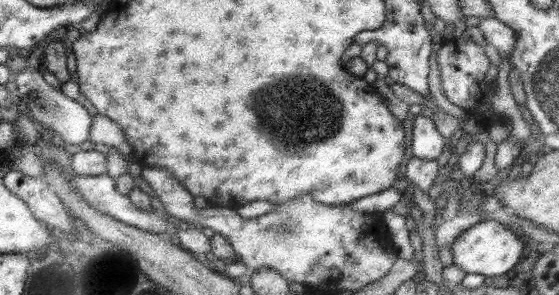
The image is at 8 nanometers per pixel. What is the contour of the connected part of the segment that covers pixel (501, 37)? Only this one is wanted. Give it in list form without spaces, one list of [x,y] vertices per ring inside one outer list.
[[[495,17],[479,18],[477,27],[481,30],[486,44],[493,46],[500,58],[503,58],[501,64],[508,66],[508,69],[511,70],[511,65],[508,65],[507,59],[509,59],[509,54],[511,54],[511,46],[515,44],[515,33],[513,33],[513,30],[505,23],[499,22]]]

